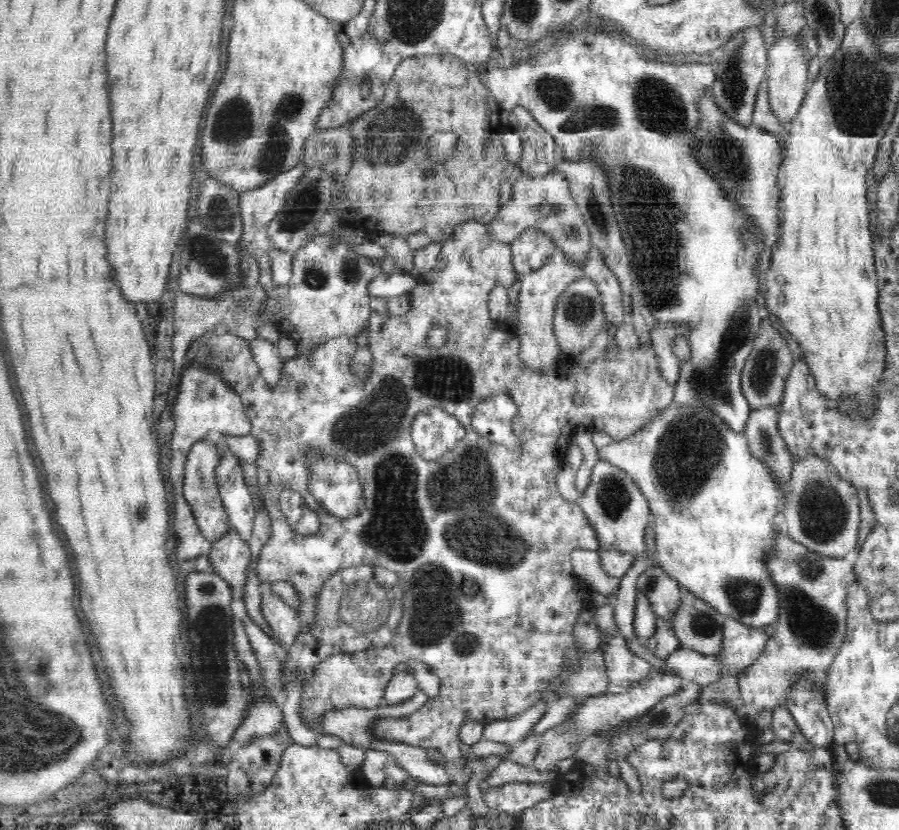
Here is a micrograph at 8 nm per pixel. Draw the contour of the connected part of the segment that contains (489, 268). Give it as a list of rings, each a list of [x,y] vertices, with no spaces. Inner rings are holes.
[[[466,221],[466,222],[462,222],[462,223],[458,224],[458,226],[456,226],[456,228],[454,228],[454,232],[452,233],[450,238],[448,238],[446,241],[443,242],[442,252],[440,252],[440,256],[438,256],[438,262],[436,262],[436,266],[434,266],[434,268],[432,268],[433,270],[431,272],[426,272],[424,275],[421,275],[419,278],[416,278],[416,287],[410,293],[411,299],[412,299],[410,310],[408,310],[408,312],[406,314],[403,314],[402,316],[396,316],[396,318],[394,318],[394,319],[387,318],[386,322],[383,324],[383,327],[377,333],[370,331],[367,346],[371,350],[371,354],[373,356],[373,363],[371,364],[371,371],[369,373],[368,378],[361,381],[361,380],[357,379],[354,375],[351,374],[349,366],[350,366],[350,361],[352,360],[353,354],[354,354],[354,352],[356,352],[356,348],[358,347],[357,346],[357,337],[356,337],[357,334],[362,334],[362,332],[364,332],[364,330],[369,330],[368,329],[368,326],[369,326],[368,319],[369,319],[369,316],[372,316],[372,308],[369,307],[369,291],[368,291],[369,282],[372,279],[375,279],[375,276],[378,276],[380,273],[386,271],[388,268],[390,268],[394,271],[399,271],[401,273],[411,274],[412,270],[413,270],[413,266],[414,266],[414,264],[413,264],[413,252],[414,252],[414,250],[413,250],[413,248],[410,248],[405,237],[394,236],[394,235],[389,235],[389,234],[383,233],[383,234],[380,234],[380,236],[373,238],[372,241],[376,244],[380,244],[380,246],[383,246],[385,248],[385,250],[387,251],[387,254],[386,254],[387,262],[384,263],[384,262],[381,262],[381,261],[378,261],[375,259],[369,259],[368,257],[366,257],[364,255],[358,255],[358,253],[352,251],[352,244],[348,243],[348,239],[346,239],[346,235],[344,235],[344,234],[346,234],[346,230],[348,230],[348,227],[335,224],[335,226],[333,226],[332,231],[329,231],[327,233],[321,233],[321,234],[317,233],[317,234],[311,236],[310,240],[307,239],[306,244],[303,244],[292,255],[293,275],[292,275],[292,280],[290,280],[290,283],[286,284],[286,285],[278,285],[278,286],[276,286],[274,291],[266,293],[266,295],[267,295],[267,309],[266,309],[267,315],[269,316],[269,318],[271,320],[273,320],[273,324],[283,334],[283,336],[286,336],[286,337],[292,339],[297,344],[297,347],[299,348],[299,352],[301,353],[300,355],[296,355],[296,356],[292,357],[291,359],[287,359],[286,362],[283,364],[282,379],[280,379],[280,382],[278,384],[276,384],[276,388],[270,388],[267,385],[267,382],[264,380],[264,375],[261,375],[261,372],[259,371],[259,366],[256,364],[256,361],[254,360],[251,348],[249,347],[250,342],[249,342],[249,340],[246,340],[244,338],[240,338],[238,336],[232,336],[231,334],[215,334],[214,332],[211,332],[210,334],[206,334],[203,338],[200,338],[195,344],[192,344],[192,347],[188,351],[188,357],[191,357],[191,360],[194,361],[194,363],[198,363],[198,365],[204,365],[204,367],[208,367],[208,369],[212,369],[212,371],[216,371],[216,373],[220,373],[220,377],[222,377],[222,380],[224,380],[224,383],[226,383],[226,384],[228,384],[228,386],[232,387],[234,389],[234,391],[236,391],[241,396],[242,402],[244,403],[244,406],[246,409],[246,414],[248,415],[249,422],[250,422],[251,428],[252,428],[252,431],[250,432],[250,434],[252,436],[256,437],[257,439],[259,439],[259,441],[260,441],[260,454],[258,454],[258,458],[256,458],[255,465],[256,465],[256,468],[258,471],[258,483],[260,483],[260,490],[262,491],[262,494],[263,494],[263,501],[264,501],[265,510],[266,510],[266,513],[269,515],[270,536],[269,536],[268,540],[266,541],[266,544],[264,544],[264,546],[262,547],[262,550],[260,550],[258,558],[257,558],[257,563],[255,566],[256,576],[259,578],[259,581],[262,582],[262,584],[264,584],[265,587],[270,582],[278,582],[278,581],[286,581],[286,582],[292,583],[292,585],[294,585],[294,589],[296,589],[296,591],[298,591],[298,595],[300,595],[300,599],[302,599],[302,606],[300,606],[300,612],[298,612],[298,616],[299,616],[299,620],[302,622],[303,627],[307,627],[307,626],[311,627],[312,625],[315,624],[315,622],[318,622],[318,620],[316,618],[316,614],[315,614],[315,610],[317,607],[317,597],[316,596],[318,596],[319,592],[322,590],[322,587],[324,586],[324,583],[332,576],[332,574],[336,574],[336,572],[338,572],[339,570],[342,570],[342,568],[348,568],[350,566],[360,566],[360,564],[370,564],[370,565],[382,566],[384,568],[387,568],[388,570],[391,570],[393,573],[396,573],[398,575],[399,582],[402,582],[402,584],[400,584],[401,590],[403,592],[406,592],[406,594],[404,594],[406,597],[406,604],[403,607],[403,616],[402,616],[402,619],[400,621],[400,625],[398,626],[396,635],[392,638],[390,644],[385,645],[384,647],[369,649],[369,650],[361,651],[361,652],[334,654],[334,655],[324,659],[322,662],[320,662],[320,664],[317,664],[313,668],[314,678],[312,678],[312,680],[308,680],[308,684],[306,684],[306,686],[303,686],[303,693],[301,694],[301,702],[299,704],[299,708],[300,708],[299,709],[299,715],[300,715],[302,723],[307,728],[310,728],[313,732],[316,733],[317,732],[317,726],[319,725],[319,722],[321,721],[322,715],[325,712],[328,712],[331,710],[338,710],[338,709],[346,708],[346,707],[356,707],[356,708],[363,708],[363,709],[376,708],[377,706],[380,706],[383,704],[385,689],[388,687],[388,684],[390,683],[390,679],[392,679],[392,674],[394,673],[394,671],[398,668],[398,666],[400,664],[406,663],[407,661],[410,661],[410,660],[418,660],[420,662],[424,662],[429,667],[430,671],[432,671],[434,674],[436,674],[436,676],[438,676],[438,679],[440,680],[440,683],[441,683],[441,694],[436,699],[430,699],[429,698],[428,702],[426,702],[426,704],[424,704],[424,706],[422,706],[422,708],[420,708],[420,710],[416,710],[416,712],[412,713],[410,716],[407,716],[406,718],[403,718],[403,719],[393,719],[393,718],[376,719],[375,723],[371,726],[371,729],[369,730],[369,732],[371,733],[371,736],[373,736],[373,738],[376,741],[379,741],[380,743],[384,742],[384,741],[402,742],[402,743],[406,743],[407,745],[411,745],[412,748],[420,748],[420,749],[435,748],[435,749],[438,749],[439,753],[443,757],[443,763],[445,764],[446,769],[448,769],[448,773],[450,773],[450,777],[452,777],[452,780],[450,780],[450,784],[453,783],[455,786],[458,786],[458,788],[461,787],[461,788],[465,789],[466,783],[468,782],[470,776],[473,774],[472,769],[468,769],[468,767],[466,767],[466,764],[468,764],[468,761],[469,761],[468,758],[466,758],[466,756],[463,756],[462,750],[460,750],[461,740],[459,739],[459,730],[460,730],[460,726],[462,726],[462,723],[466,719],[474,720],[474,721],[480,722],[480,723],[481,722],[492,722],[495,720],[510,720],[511,718],[518,716],[518,714],[522,714],[522,712],[524,712],[525,710],[528,710],[528,708],[530,708],[538,700],[544,700],[544,701],[552,702],[553,700],[556,700],[556,698],[558,698],[558,696],[574,696],[580,700],[584,700],[584,698],[590,697],[591,695],[604,694],[605,691],[607,690],[607,687],[609,685],[609,679],[608,679],[608,675],[606,672],[606,666],[605,666],[605,661],[604,661],[605,650],[598,649],[596,651],[589,651],[587,653],[587,655],[582,655],[581,649],[578,648],[578,646],[576,645],[576,640],[574,640],[572,637],[572,630],[574,628],[574,624],[576,624],[576,620],[578,620],[578,616],[580,616],[579,612],[582,611],[582,608],[584,608],[584,602],[582,602],[582,596],[583,595],[585,596],[588,593],[592,592],[592,589],[584,581],[581,581],[580,578],[578,578],[575,575],[575,572],[573,569],[573,564],[571,563],[570,553],[576,549],[586,549],[586,550],[596,551],[599,548],[598,537],[596,536],[596,531],[594,530],[594,528],[592,528],[592,525],[588,522],[588,519],[583,515],[582,509],[576,503],[566,501],[566,500],[564,500],[564,498],[562,498],[562,496],[560,496],[558,489],[556,489],[556,479],[555,478],[556,478],[557,472],[559,471],[559,468],[565,464],[565,454],[567,451],[567,447],[572,443],[573,433],[578,426],[580,426],[580,425],[586,426],[586,428],[588,428],[591,431],[607,432],[610,435],[610,437],[612,437],[613,441],[619,441],[619,440],[628,438],[629,436],[632,436],[632,435],[635,435],[636,433],[639,433],[646,425],[650,424],[650,422],[652,422],[652,420],[656,419],[656,417],[659,415],[658,413],[660,411],[664,410],[666,407],[668,407],[670,404],[673,403],[674,387],[670,386],[668,381],[666,381],[666,378],[664,378],[664,376],[660,375],[660,369],[658,369],[658,360],[659,359],[658,359],[658,357],[656,357],[656,353],[654,353],[654,347],[652,345],[648,345],[648,343],[642,343],[642,341],[640,341],[640,337],[638,337],[638,335],[636,335],[636,331],[635,331],[634,326],[632,325],[632,322],[628,319],[625,319],[622,323],[620,323],[615,328],[615,330],[613,332],[614,343],[616,343],[616,348],[617,348],[617,361],[614,361],[614,359],[610,359],[610,358],[612,358],[612,355],[610,355],[610,351],[608,351],[607,353],[605,353],[603,355],[605,357],[597,358],[593,362],[587,364],[586,367],[582,368],[582,367],[578,367],[575,364],[575,357],[573,358],[570,355],[570,353],[565,353],[562,356],[562,359],[559,361],[559,363],[556,364],[556,366],[557,366],[556,369],[552,369],[552,367],[549,367],[549,368],[544,368],[544,370],[539,371],[539,372],[534,372],[533,370],[531,370],[531,368],[519,357],[519,350],[520,350],[519,337],[516,337],[515,334],[512,335],[512,333],[507,334],[506,332],[508,332],[508,330],[506,330],[506,328],[504,328],[504,326],[496,326],[496,324],[494,324],[494,319],[489,315],[488,295],[490,294],[491,290],[496,288],[497,286],[502,286],[504,288],[510,289],[510,286],[512,286],[512,284],[516,284],[516,280],[519,279],[519,275],[515,272],[515,268],[513,267],[511,247],[507,244],[504,244],[504,243],[494,239],[494,237],[492,237],[492,235],[488,235],[488,228],[487,228],[486,224],[476,222],[476,221]],[[332,240],[344,240],[344,244],[348,244],[348,252],[352,252],[352,254],[354,254],[354,256],[356,256],[356,260],[354,260],[354,266],[356,266],[356,270],[358,270],[358,272],[360,272],[360,274],[362,274],[362,278],[358,278],[358,274],[354,274],[354,276],[352,276],[352,274],[342,274],[342,258],[338,258],[338,254],[334,254],[334,250],[336,250],[336,248],[340,248],[340,250],[342,250],[342,246],[332,246],[332,244],[334,244],[334,242],[332,242]],[[435,325],[441,325],[442,328],[445,328],[447,330],[446,342],[440,348],[428,347],[428,343],[426,343],[426,336],[428,336],[428,332],[430,332],[430,330],[432,330],[432,328],[434,328]],[[496,393],[504,393],[504,394],[508,395],[514,401],[514,403],[516,403],[516,405],[518,405],[517,419],[515,419],[513,421],[514,424],[512,424],[512,426],[516,432],[516,435],[518,435],[518,437],[520,437],[520,439],[522,439],[522,446],[520,446],[520,448],[518,448],[517,450],[508,450],[505,446],[500,446],[499,444],[494,444],[493,442],[490,442],[489,440],[482,438],[472,428],[472,425],[471,425],[472,424],[472,416],[474,416],[474,411],[475,411],[476,405],[479,402],[482,402],[483,400],[490,398],[492,395],[495,395]],[[578,394],[579,394],[579,397],[582,398],[582,404],[580,407],[576,406],[576,403],[574,403],[574,399],[572,399],[574,396],[578,396]],[[432,407],[438,407],[438,408],[444,409],[444,411],[446,411],[448,414],[451,414],[452,417],[455,417],[459,421],[459,424],[464,426],[465,436],[457,442],[455,450],[447,451],[446,454],[442,458],[436,459],[436,460],[426,460],[425,458],[422,458],[417,453],[413,438],[410,435],[410,427],[414,423],[414,420],[418,414],[420,414],[422,411],[424,411],[426,409],[430,409]],[[286,489],[294,490],[294,491],[300,493],[300,495],[302,495],[302,497],[304,497],[304,501],[306,501],[306,504],[308,505],[308,507],[310,507],[310,509],[312,509],[312,511],[318,513],[318,517],[320,517],[320,521],[322,521],[322,526],[320,526],[320,532],[317,535],[300,536],[299,534],[296,534],[294,532],[294,529],[290,526],[290,523],[286,520],[286,517],[284,516],[284,514],[282,514],[282,511],[280,510],[280,505],[278,504],[278,501],[277,501],[279,499],[280,493]],[[412,584],[414,584],[414,592],[410,592],[410,594],[408,594],[408,588],[410,588],[410,586],[412,586]],[[564,670],[568,670],[568,675],[567,675],[567,678],[566,678],[564,684],[562,686],[560,686],[560,688],[558,688],[558,690],[550,691],[549,688],[550,688],[550,684],[552,684],[552,680],[554,680],[554,678],[558,678],[560,676],[560,674],[562,674],[562,672],[564,672]]]

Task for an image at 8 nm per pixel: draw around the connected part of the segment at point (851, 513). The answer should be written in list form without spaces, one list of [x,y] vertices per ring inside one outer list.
[[[814,454],[796,458],[792,466],[781,508],[787,520],[789,538],[812,552],[832,558],[844,558],[849,552],[859,550],[860,509],[856,487],[840,478],[827,460]]]

